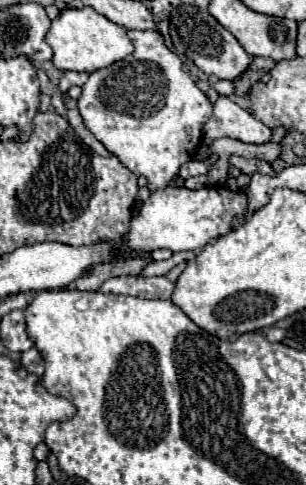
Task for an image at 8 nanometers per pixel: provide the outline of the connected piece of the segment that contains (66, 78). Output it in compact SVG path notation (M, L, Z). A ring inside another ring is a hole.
M66 71L66 73L62 75L62 79L60 79L58 89L60 89L62 93L66 93L66 91L68 91L68 87L72 87L72 85L84 85L84 83L86 83L86 79L88 79L88 75L86 75L86 73Z

